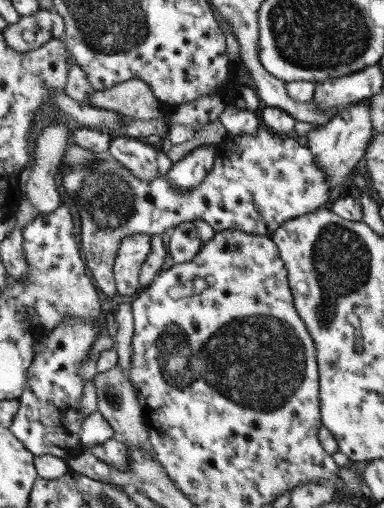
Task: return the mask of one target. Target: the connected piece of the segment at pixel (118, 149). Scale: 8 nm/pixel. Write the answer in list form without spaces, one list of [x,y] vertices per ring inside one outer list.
[[[114,135],[107,155],[112,156],[132,170],[132,174],[145,181],[153,181],[166,176],[173,166],[173,160],[166,149],[154,148],[145,140],[126,135]]]

